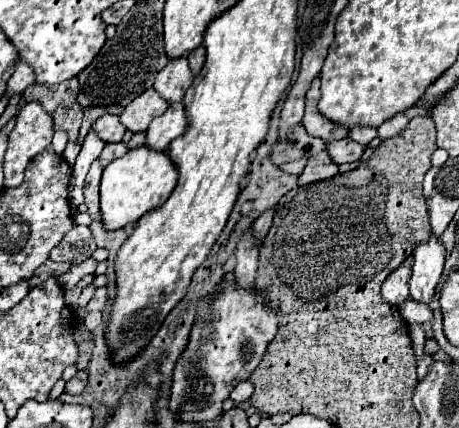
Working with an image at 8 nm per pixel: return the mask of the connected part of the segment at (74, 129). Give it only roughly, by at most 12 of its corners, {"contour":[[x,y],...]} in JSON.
{"contour":[[56,110],[54,131],[64,130],[75,141],[83,120],[83,110]]}

